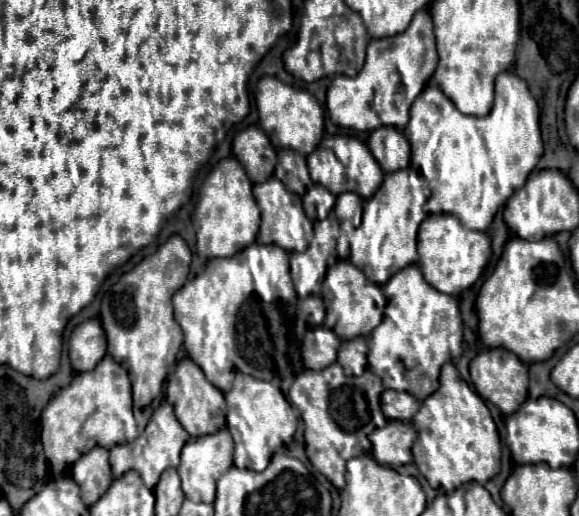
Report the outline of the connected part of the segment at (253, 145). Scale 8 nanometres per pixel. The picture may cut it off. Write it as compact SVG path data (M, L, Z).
M251 126L239 132L233 140L233 154L247 170L251 182L263 182L273 174L275 168L275 148L261 128Z

